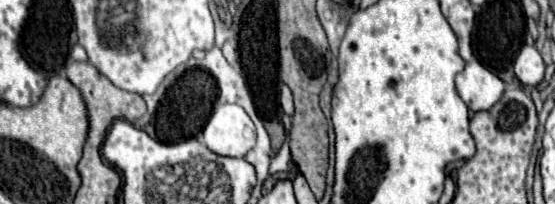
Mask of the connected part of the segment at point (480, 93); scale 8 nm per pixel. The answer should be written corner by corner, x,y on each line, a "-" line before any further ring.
472,59
470,63
466,63
464,71
460,71
460,73
456,75
456,91
458,91
458,95
462,97
462,101
464,101
472,111
490,109
490,107
502,97
504,87
506,87
504,81
502,81
498,75
494,75
492,71
488,71
478,59

